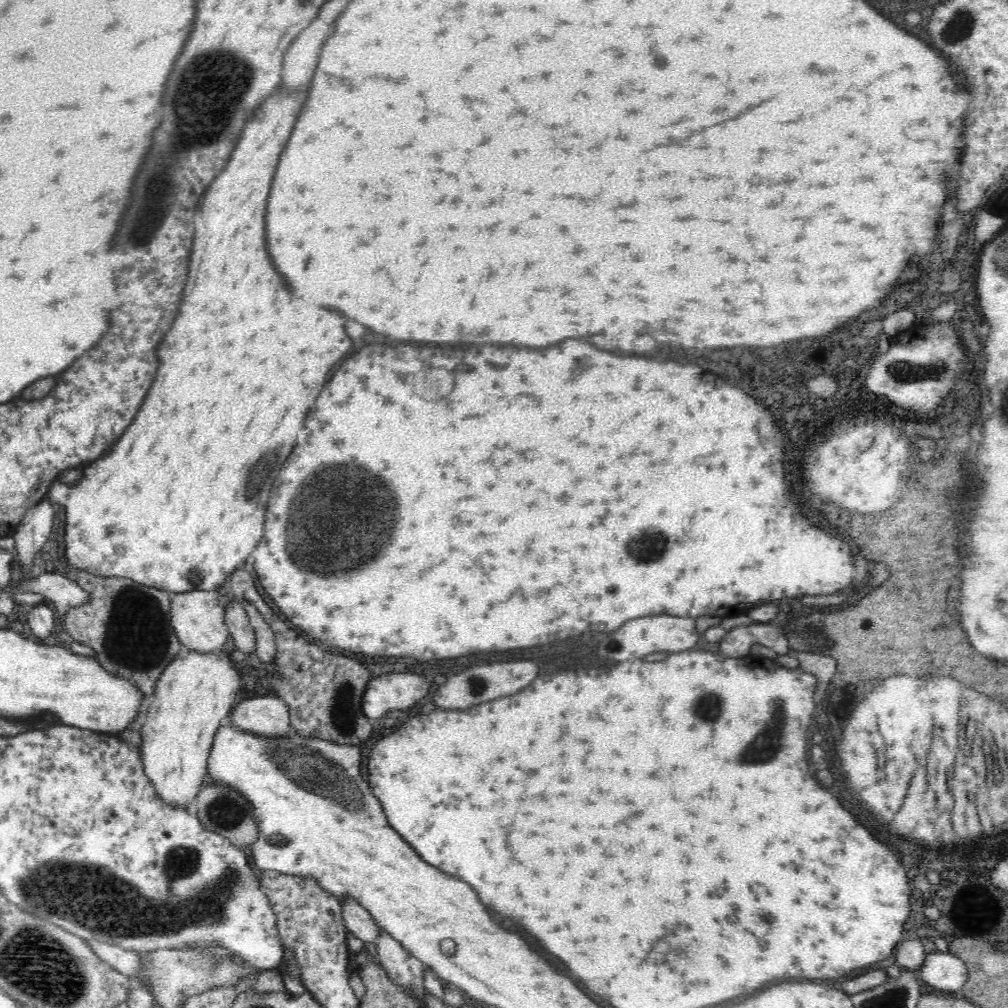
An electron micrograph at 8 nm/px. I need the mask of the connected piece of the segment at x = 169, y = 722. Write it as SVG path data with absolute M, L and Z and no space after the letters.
M189 650L186 656L177 656L164 669L158 679L154 701L148 708L146 720L140 722L136 729L140 731L142 746L139 748L140 758L146 777L153 783L157 796L167 804L193 809L194 802L203 786L207 772L207 760L214 736L218 729L228 719L232 706L238 701L238 693L242 690L240 672L236 670L232 659L226 651L213 650L209 653Z

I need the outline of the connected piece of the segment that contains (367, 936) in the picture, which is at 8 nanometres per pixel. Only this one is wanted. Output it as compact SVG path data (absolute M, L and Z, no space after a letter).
M346 897L341 906L347 930L363 942L375 942L381 929L366 908L350 897Z

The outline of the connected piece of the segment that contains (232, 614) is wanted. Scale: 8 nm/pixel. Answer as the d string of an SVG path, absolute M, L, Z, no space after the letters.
M237 599L229 600L225 606L224 622L238 650L247 655L255 653L255 632L249 623L245 608Z

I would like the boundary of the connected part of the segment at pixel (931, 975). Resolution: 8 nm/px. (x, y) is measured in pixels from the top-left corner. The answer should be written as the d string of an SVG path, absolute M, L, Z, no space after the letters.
M950 952L928 954L924 966L915 971L926 990L955 992L968 980L968 967L960 957Z

